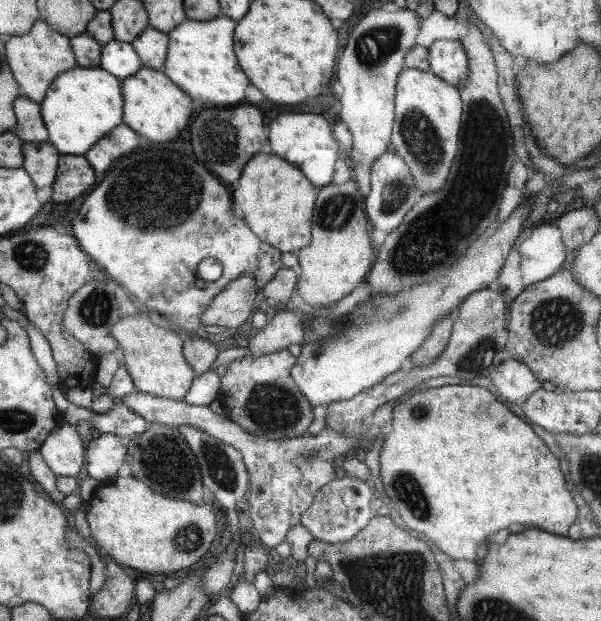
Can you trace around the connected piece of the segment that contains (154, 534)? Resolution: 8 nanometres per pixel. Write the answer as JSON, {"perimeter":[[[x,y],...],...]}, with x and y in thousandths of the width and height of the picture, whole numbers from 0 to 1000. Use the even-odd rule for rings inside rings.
{"perimeter":[[[191,767],[155,783],[151,797],[143,802],[141,833],[158,878],[178,887],[198,910],[233,923],[281,923],[321,910],[351,878],[354,868],[354,823],[341,812],[314,812],[298,805],[285,807],[265,794],[251,794],[248,784],[221,768]]]}

